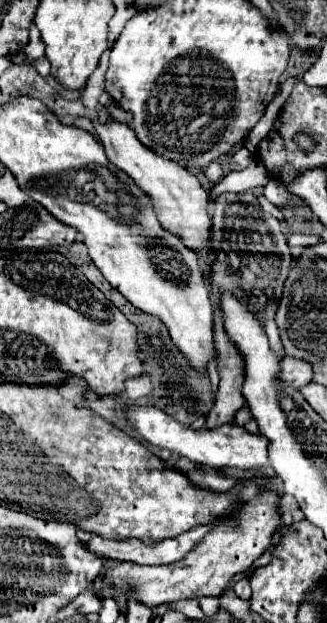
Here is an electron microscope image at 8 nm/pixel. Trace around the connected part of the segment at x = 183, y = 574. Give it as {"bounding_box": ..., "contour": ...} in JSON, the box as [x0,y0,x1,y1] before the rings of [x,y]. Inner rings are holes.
{"bounding_box":[96,489,280,607],"contour":[[[264,489],[254,499],[246,501],[230,517],[222,519],[220,525],[210,535],[206,535],[182,561],[162,567],[122,563],[120,567],[104,571],[102,577],[96,581],[96,587],[100,589],[102,597],[108,595],[108,585],[134,589],[138,601],[146,603],[148,607],[202,595],[218,597],[234,575],[244,573],[264,551],[272,547],[274,533],[278,531],[278,527],[280,527],[280,495]]]}

